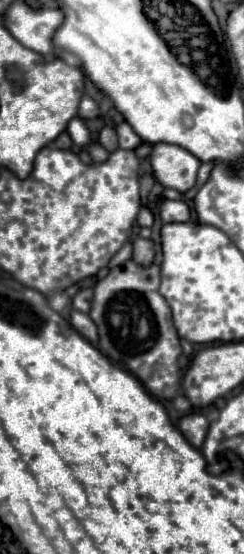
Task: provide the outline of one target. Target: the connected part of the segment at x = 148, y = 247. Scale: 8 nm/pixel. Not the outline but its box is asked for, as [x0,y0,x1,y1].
[132,237,156,265]

